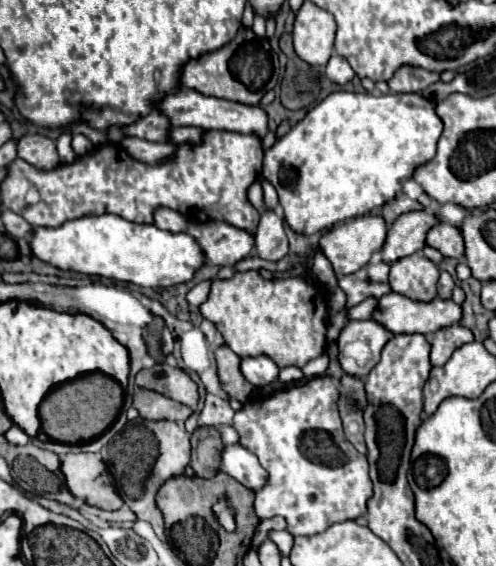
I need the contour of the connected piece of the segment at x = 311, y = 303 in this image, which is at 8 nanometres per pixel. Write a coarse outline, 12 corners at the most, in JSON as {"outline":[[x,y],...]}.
{"outline":[[258,271],[212,281],[200,313],[240,357],[324,353],[326,289]]}

